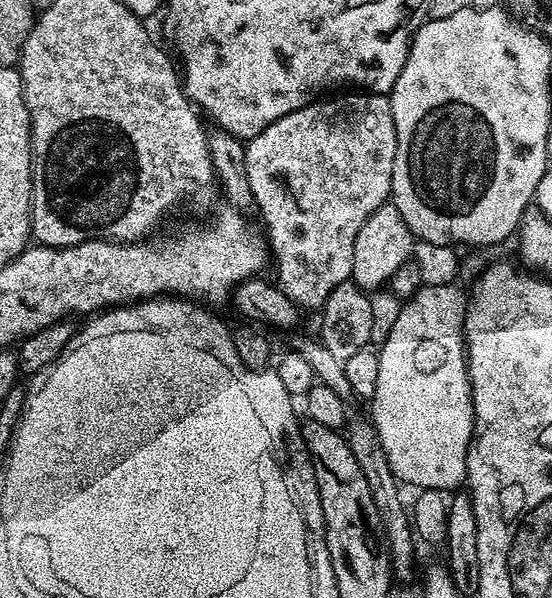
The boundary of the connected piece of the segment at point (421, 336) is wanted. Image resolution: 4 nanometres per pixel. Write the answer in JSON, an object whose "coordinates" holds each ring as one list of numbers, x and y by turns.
{"coordinates":[[454,284,444,285,421,285,414,297,407,299,402,305,398,318,388,338,379,345,378,348,378,380,376,380,376,392,370,399,372,405,372,414,370,421,379,437,383,450,386,452,387,459,390,461,391,472,395,475,397,481,410,484,416,490,434,489,443,492,452,492,461,487,461,484,467,479,467,463,469,442,472,439,473,428,473,396,472,386,469,384,466,343,464,341,464,316,467,310,467,301,465,295]]}

